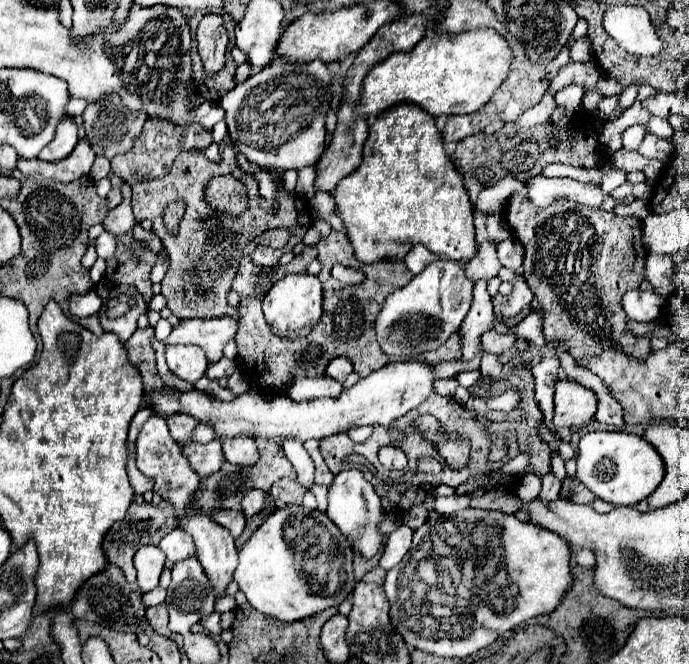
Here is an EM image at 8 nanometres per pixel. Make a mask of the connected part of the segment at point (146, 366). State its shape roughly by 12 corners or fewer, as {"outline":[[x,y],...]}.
{"outline":[[154,328],[136,330],[124,342],[128,360],[142,374],[144,390],[164,388],[156,372]]}

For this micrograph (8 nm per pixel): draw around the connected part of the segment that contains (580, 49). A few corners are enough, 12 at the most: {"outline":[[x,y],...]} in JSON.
{"outline":[[574,40],[570,58],[574,62],[592,60],[590,40]]}

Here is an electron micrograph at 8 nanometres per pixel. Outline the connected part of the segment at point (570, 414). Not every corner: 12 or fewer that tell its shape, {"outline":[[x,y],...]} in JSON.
{"outline":[[558,380],[554,426],[580,428],[598,408],[592,390]]}

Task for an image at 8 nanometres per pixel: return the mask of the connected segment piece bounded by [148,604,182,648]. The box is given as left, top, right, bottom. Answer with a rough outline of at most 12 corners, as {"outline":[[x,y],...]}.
{"outline":[[166,604],[148,608],[148,620],[158,634],[174,638],[182,648],[182,636],[168,630]]}

